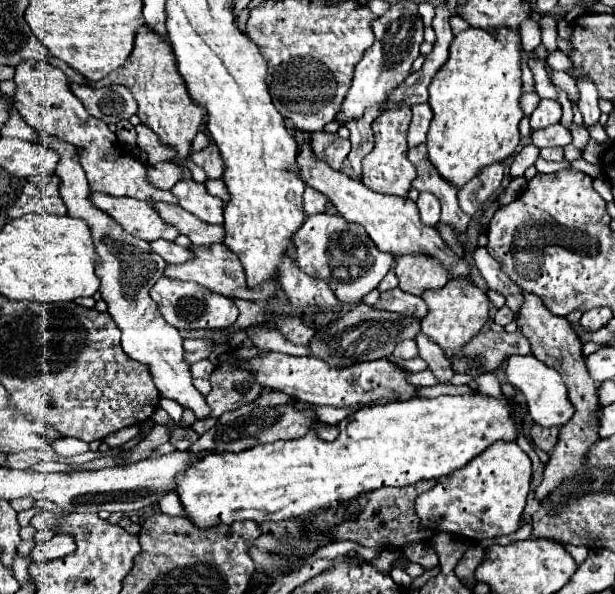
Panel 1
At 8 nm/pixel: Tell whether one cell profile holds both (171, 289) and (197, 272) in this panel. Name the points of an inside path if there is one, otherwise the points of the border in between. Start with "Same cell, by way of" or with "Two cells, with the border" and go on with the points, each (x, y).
Two cells, with the border (163, 277), (171, 278), (172, 280), (195, 282), (197, 285), (216, 292), (216, 294), (221, 294), (235, 300)

